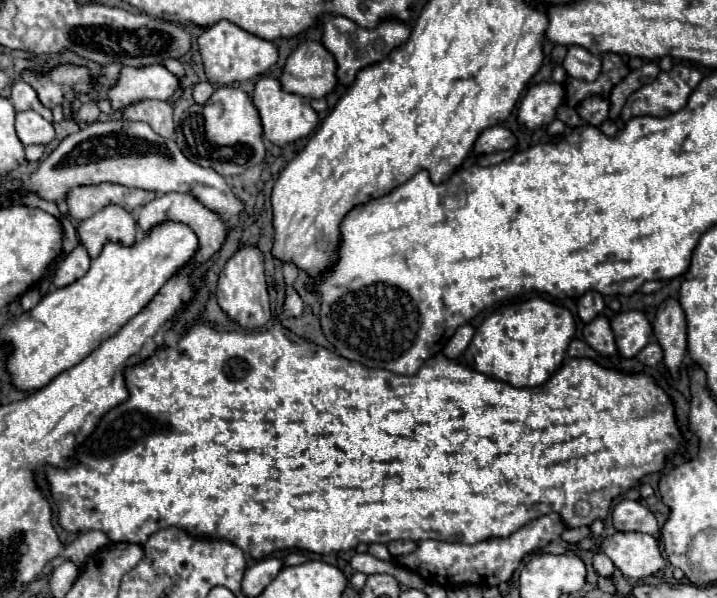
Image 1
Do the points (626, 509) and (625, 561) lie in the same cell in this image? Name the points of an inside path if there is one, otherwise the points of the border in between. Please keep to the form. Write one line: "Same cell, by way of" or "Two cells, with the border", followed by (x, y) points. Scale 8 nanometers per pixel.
Two cells, with the border (617, 531), (644, 532), (647, 534), (651, 534), (651, 536), (655, 536), (655, 538), (660, 538)

